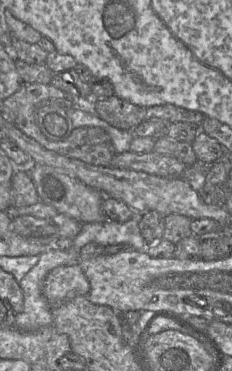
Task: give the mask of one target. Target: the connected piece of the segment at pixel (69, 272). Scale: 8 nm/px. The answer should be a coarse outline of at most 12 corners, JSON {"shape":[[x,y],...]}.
{"shape":[[78,264],[54,268],[43,283],[52,308],[87,296],[89,281]]}

